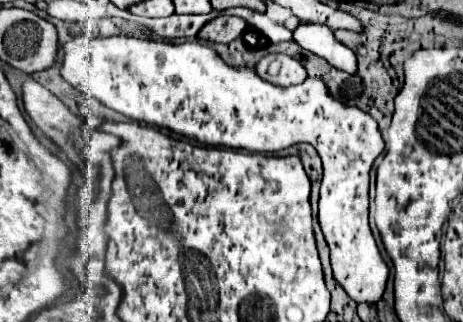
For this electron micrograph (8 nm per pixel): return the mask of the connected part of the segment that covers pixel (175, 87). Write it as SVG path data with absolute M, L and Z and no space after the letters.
M82 34L64 44L64 60L60 74L86 96L96 98L104 106L136 120L168 128L176 134L194 138L208 146L226 146L250 152L276 152L298 142L312 144L322 158L320 186L320 226L328 248L330 264L336 282L356 302L378 302L388 280L388 266L382 260L378 246L368 226L368 172L376 156L384 150L384 140L378 124L360 108L344 106L328 94L322 80L306 78L302 84L280 88L256 76L252 68L232 68L208 46L198 42L168 44L156 40L140 40L134 36L96 38Z

